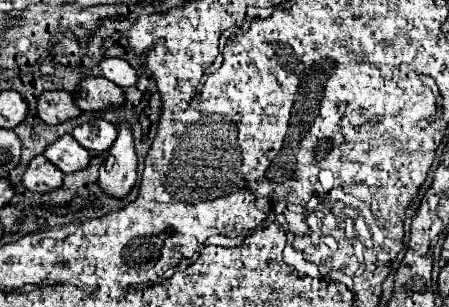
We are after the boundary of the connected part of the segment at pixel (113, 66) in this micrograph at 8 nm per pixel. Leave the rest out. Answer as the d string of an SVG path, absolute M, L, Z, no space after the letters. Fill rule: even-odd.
M105 58L105 60L101 60L99 68L101 68L101 74L107 80L115 82L121 88L129 88L129 86L135 86L137 84L137 74L129 66L127 60L121 60L121 58Z

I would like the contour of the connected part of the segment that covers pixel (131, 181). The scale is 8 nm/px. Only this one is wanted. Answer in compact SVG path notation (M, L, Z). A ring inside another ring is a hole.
M129 124L117 126L119 136L115 144L105 152L105 162L99 170L99 186L103 194L111 198L125 198L137 180L137 156L133 148L133 136Z

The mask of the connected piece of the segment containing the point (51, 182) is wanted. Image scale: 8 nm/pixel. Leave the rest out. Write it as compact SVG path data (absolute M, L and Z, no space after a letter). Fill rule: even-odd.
M35 156L23 174L23 184L37 194L47 194L49 190L57 190L61 182L63 182L63 172L57 166L53 166L45 156Z

